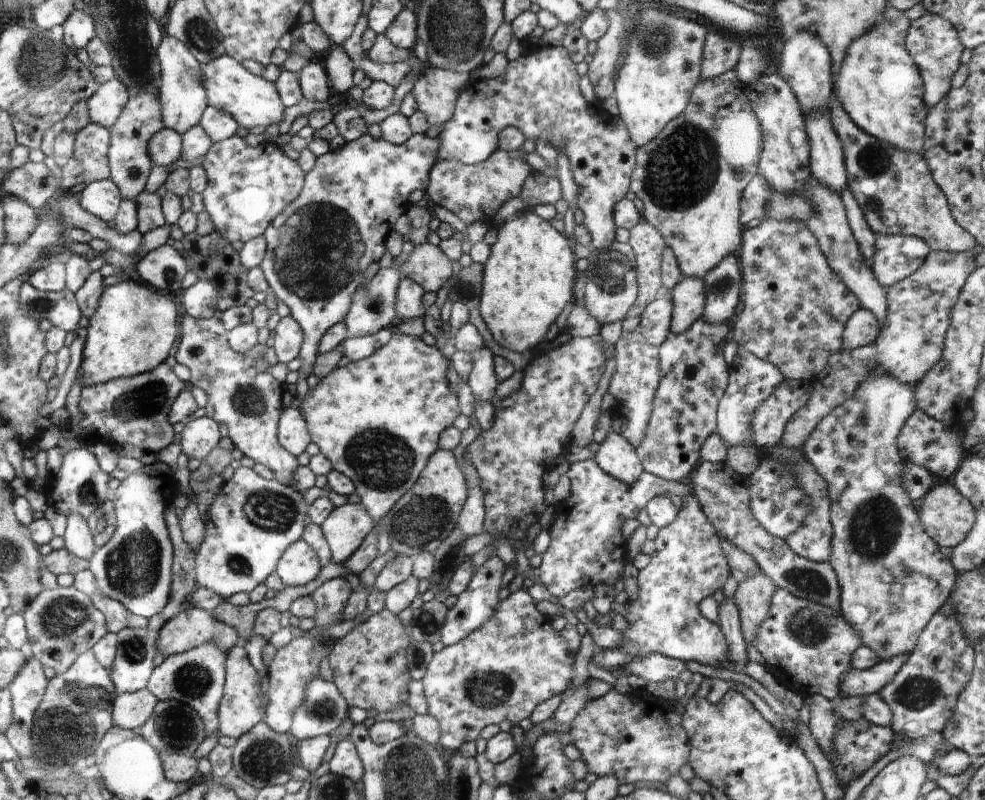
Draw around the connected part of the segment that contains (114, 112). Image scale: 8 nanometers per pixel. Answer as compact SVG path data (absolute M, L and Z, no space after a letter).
M112 78L102 83L95 95L86 102L90 120L109 130L123 115L130 97L127 86L122 81Z

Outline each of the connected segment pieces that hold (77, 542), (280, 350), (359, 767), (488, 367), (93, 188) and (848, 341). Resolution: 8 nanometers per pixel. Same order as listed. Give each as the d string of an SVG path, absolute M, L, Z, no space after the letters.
M71 513L68 517L68 528L63 536L67 548L78 557L90 560L97 550L92 534L84 518L77 513Z
M282 317L274 332L272 348L280 363L288 363L299 356L303 347L304 334L299 322L294 318Z
M349 737L337 744L334 756L328 766L333 774L350 778L354 783L363 779L366 774L362 758L359 757L358 750Z
M486 339L485 344L476 348L471 354L474 358L474 366L467 379L468 386L472 389L475 402L478 400L488 402L493 398L499 385L494 373L494 355L486 345Z
M110 178L88 184L81 196L84 210L107 224L114 223L123 200L118 186Z
M861 308L852 316L843 332L843 345L846 350L869 346L875 343L882 334L878 318L875 314Z

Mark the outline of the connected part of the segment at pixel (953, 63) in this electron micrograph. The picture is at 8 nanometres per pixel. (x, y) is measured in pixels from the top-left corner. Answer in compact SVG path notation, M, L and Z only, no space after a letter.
M926 13L918 20L910 21L906 34L906 50L914 65L918 67L920 78L924 84L924 104L930 110L941 103L952 90L951 81L955 72L960 68L962 42L958 40L959 32L946 17Z

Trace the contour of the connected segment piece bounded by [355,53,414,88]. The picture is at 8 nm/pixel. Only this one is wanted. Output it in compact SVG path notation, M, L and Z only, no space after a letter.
M412 53L408 60L404 62L385 63L379 64L374 61L370 61L367 56L364 56L364 60L358 64L355 63L355 68L362 69L366 77L372 79L372 81L386 82L388 86L392 88L398 87L398 84L402 84L402 80L410 74L410 68L412 68L412 62L414 62L414 54Z

